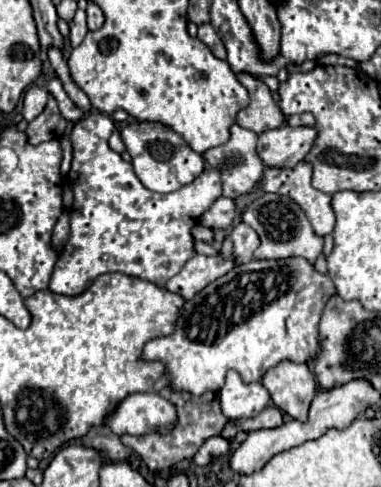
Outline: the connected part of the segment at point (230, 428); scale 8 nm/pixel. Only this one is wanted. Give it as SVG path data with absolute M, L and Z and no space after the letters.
M269 405L265 407L259 415L251 417L251 419L237 419L237 421L229 421L223 429L223 437L233 439L231 435L235 435L237 431L257 431L257 429L271 429L271 427L279 427L283 423L283 415L277 407Z

